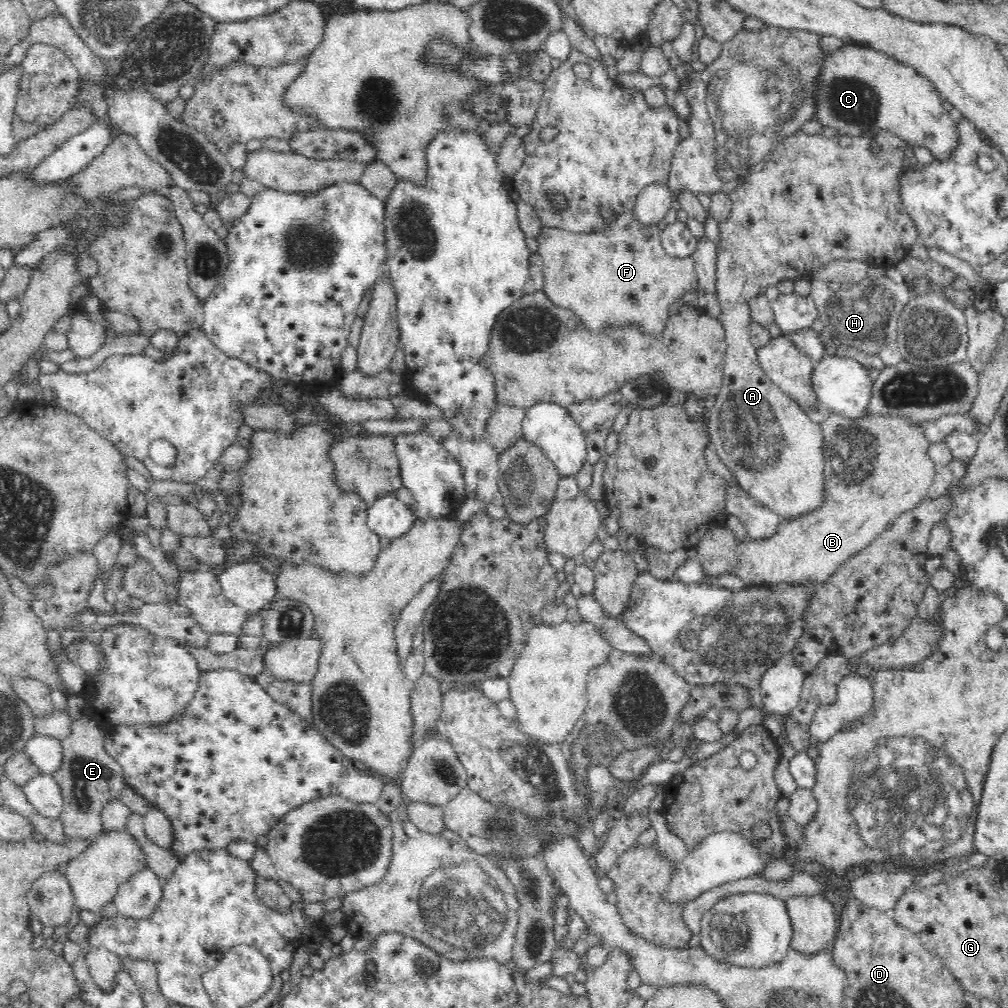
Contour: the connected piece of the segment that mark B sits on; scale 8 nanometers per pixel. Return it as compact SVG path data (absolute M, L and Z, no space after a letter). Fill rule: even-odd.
M870 413L861 419L846 419L830 415L821 424L824 437L826 466L824 478L827 485L827 500L819 510L800 518L782 520L772 538L743 541L733 536L727 528L710 528L695 546L697 557L706 574L716 576L733 570L745 585L776 585L781 581L800 584L804 580L815 580L823 584L839 569L844 561L864 550L893 520L912 510L927 497L938 466L928 454L932 442L927 438L924 421L912 420L910 416L876 415Z

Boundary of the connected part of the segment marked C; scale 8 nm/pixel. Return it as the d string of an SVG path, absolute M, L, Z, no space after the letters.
M845 43L826 56L822 68L822 80L815 92L817 120L825 126L835 128L839 135L856 137L888 131L913 146L927 146L933 156L945 156L955 145L957 133L954 120L944 109L943 99L934 83L922 76L914 67L908 66L885 52L866 45Z

